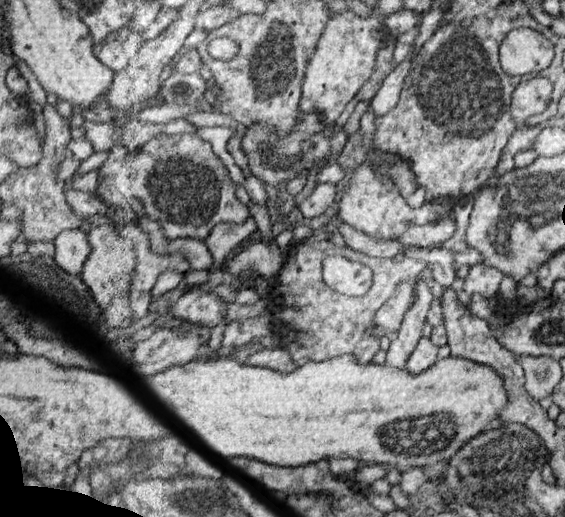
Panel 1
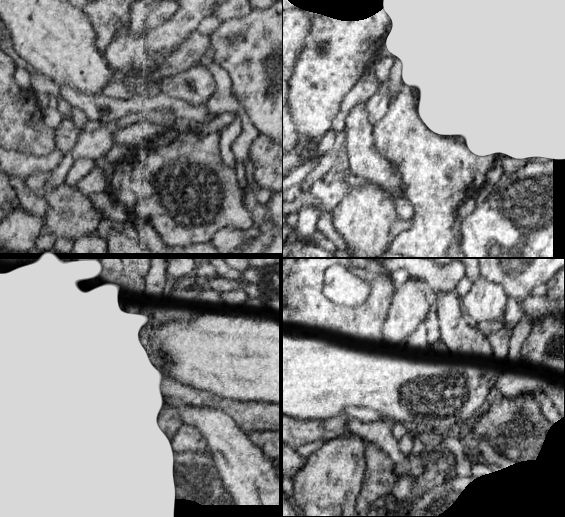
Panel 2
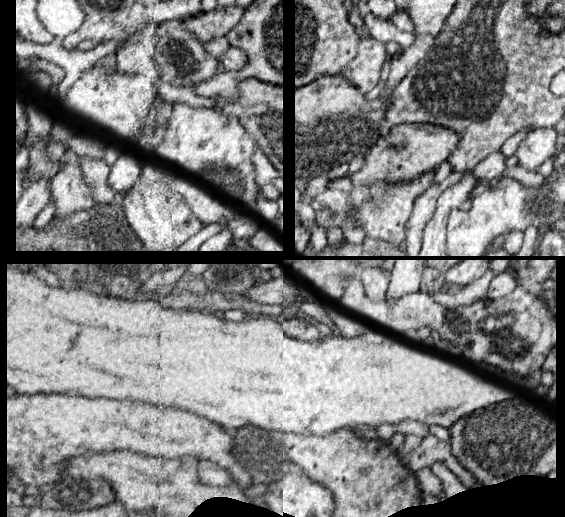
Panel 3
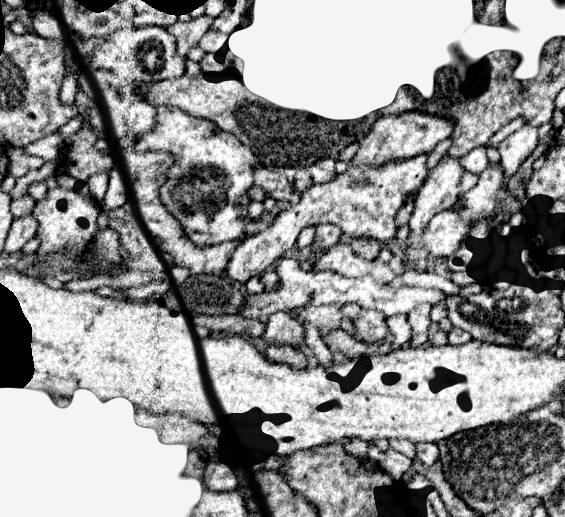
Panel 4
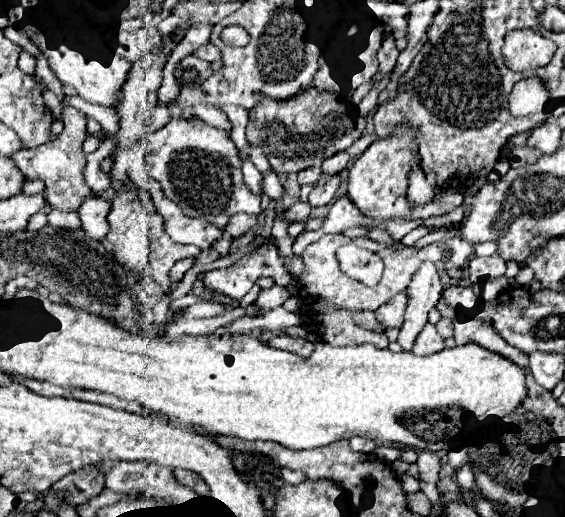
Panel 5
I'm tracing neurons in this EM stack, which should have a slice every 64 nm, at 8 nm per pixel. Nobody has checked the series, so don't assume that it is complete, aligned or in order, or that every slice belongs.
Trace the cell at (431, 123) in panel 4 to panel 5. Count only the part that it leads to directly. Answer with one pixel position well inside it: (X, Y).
(378, 184)

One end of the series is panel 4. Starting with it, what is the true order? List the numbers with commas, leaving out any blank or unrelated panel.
4, 3, 5, 1, 2

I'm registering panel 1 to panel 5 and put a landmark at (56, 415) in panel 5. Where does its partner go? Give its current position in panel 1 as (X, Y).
(80, 390)

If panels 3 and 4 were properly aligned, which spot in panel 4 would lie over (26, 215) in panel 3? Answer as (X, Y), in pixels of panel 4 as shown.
(16, 235)

